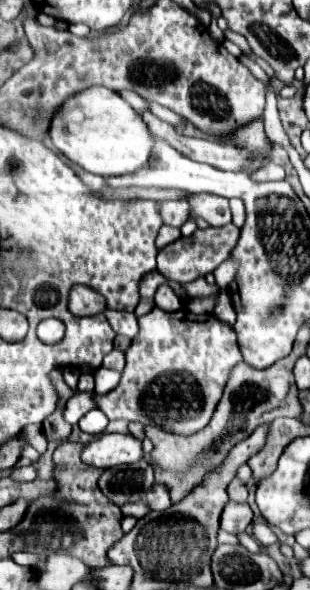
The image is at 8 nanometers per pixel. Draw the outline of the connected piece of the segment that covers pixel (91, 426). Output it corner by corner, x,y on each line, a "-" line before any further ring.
96,409
88,411
88,413
80,419
80,423
78,423
78,427
80,427
84,433
90,433
90,435
102,433
102,431
106,429
106,425
108,425
106,415
102,415
102,411
96,411

